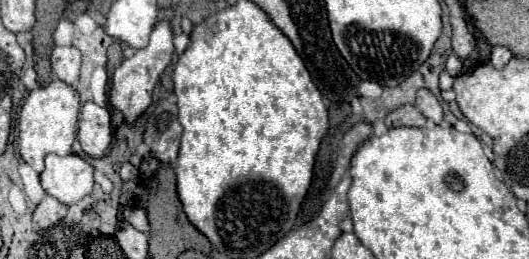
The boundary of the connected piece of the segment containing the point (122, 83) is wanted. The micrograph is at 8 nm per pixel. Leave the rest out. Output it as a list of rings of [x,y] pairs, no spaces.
[[[161,21],[153,29],[149,45],[145,49],[139,49],[131,59],[125,59],[115,69],[113,79],[111,79],[111,89],[109,89],[109,103],[111,103],[113,111],[123,113],[123,119],[127,125],[133,125],[141,117],[141,113],[145,113],[149,109],[153,87],[159,81],[163,69],[171,63],[173,51],[175,51],[175,47],[173,47],[173,33],[169,27],[169,21]]]

